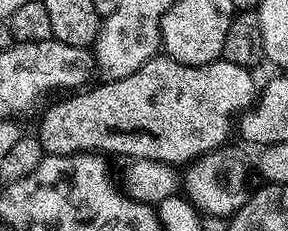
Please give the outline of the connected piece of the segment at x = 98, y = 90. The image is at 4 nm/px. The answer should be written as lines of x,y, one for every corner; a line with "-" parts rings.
157,55
122,79
93,84
83,91
61,96
64,98
54,102
40,117
40,146
50,157
85,152
117,153
127,159
150,159
178,167
182,161
190,163
227,142
224,140
231,129
233,132
234,118
249,108
258,96
258,84
252,76
253,70
223,59
205,65
187,65
178,63
173,57

